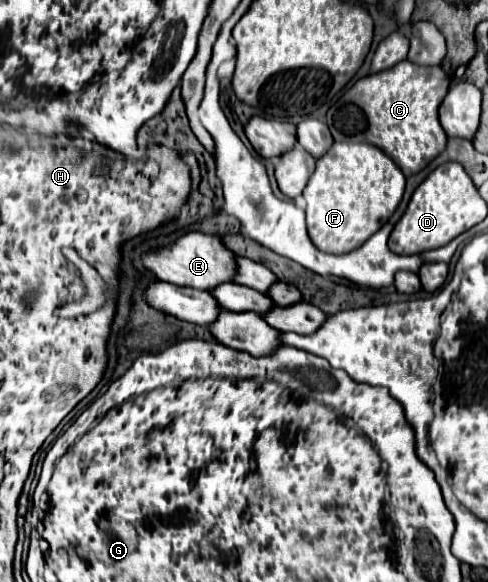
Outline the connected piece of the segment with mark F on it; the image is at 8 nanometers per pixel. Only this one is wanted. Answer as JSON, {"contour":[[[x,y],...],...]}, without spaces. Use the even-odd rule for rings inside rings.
{"contour":[[[334,142],[316,162],[316,170],[304,188],[306,224],[310,240],[328,254],[344,254],[362,246],[394,214],[404,194],[404,174],[380,148],[366,142]]]}

